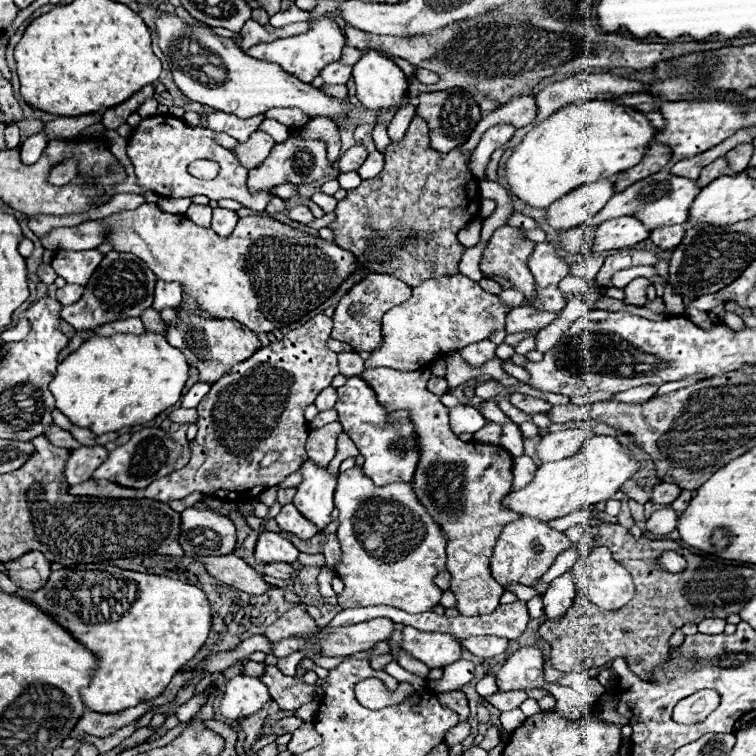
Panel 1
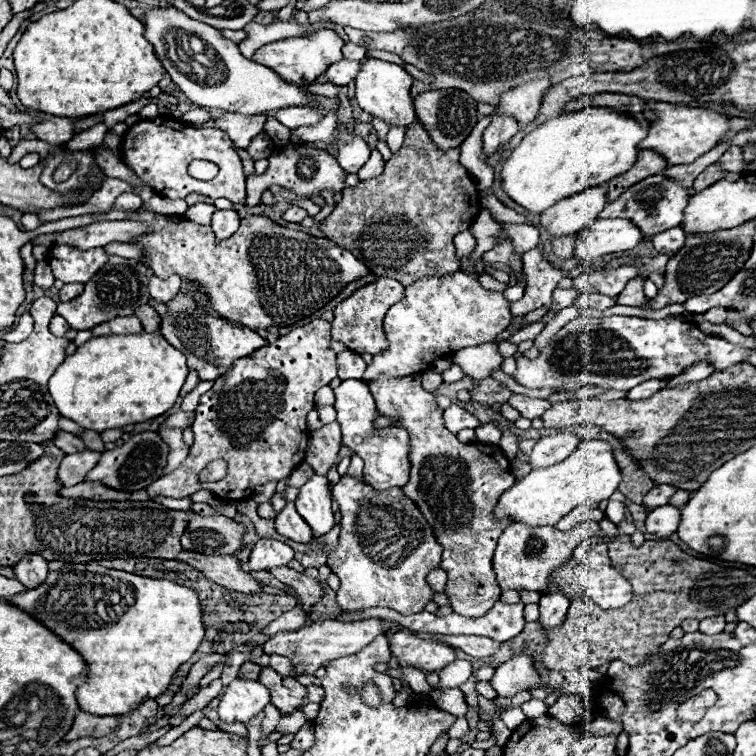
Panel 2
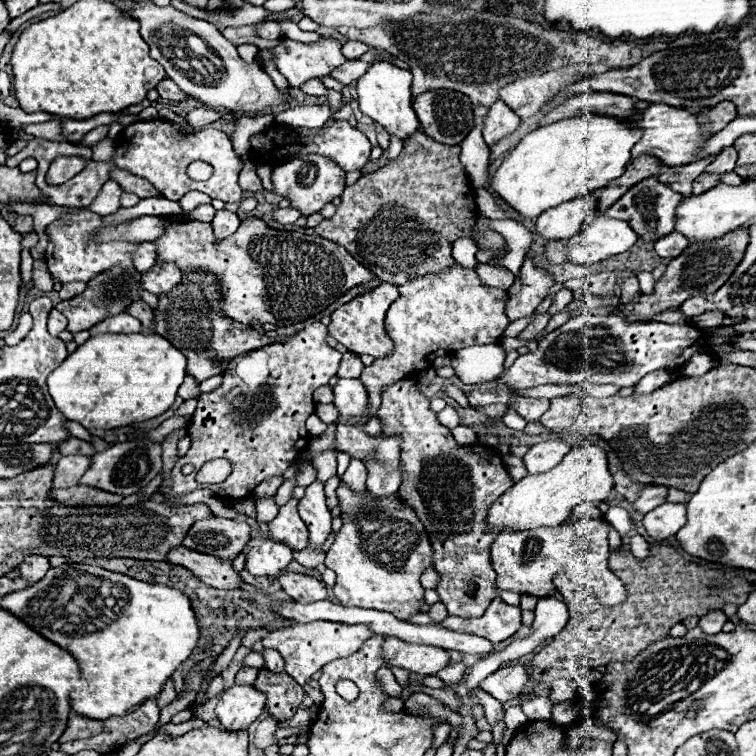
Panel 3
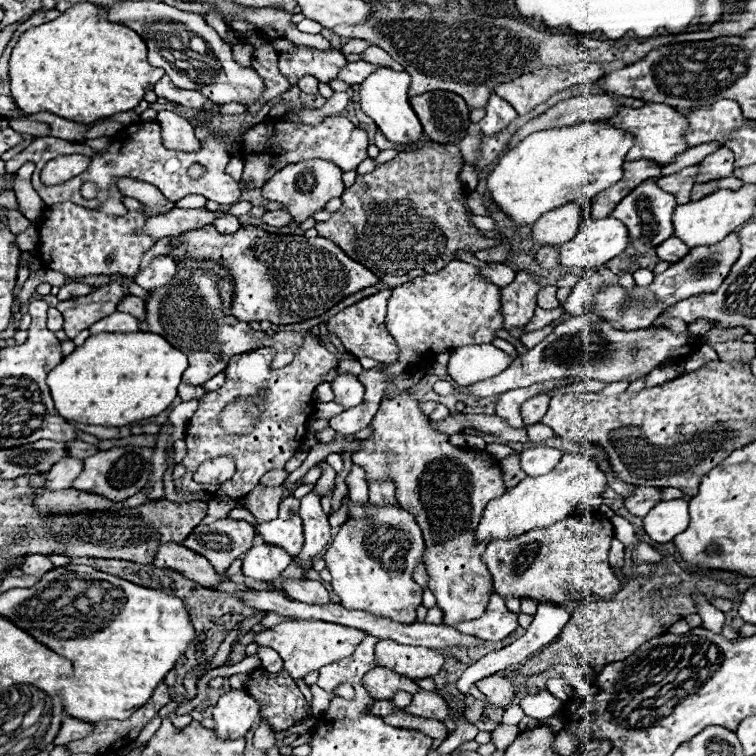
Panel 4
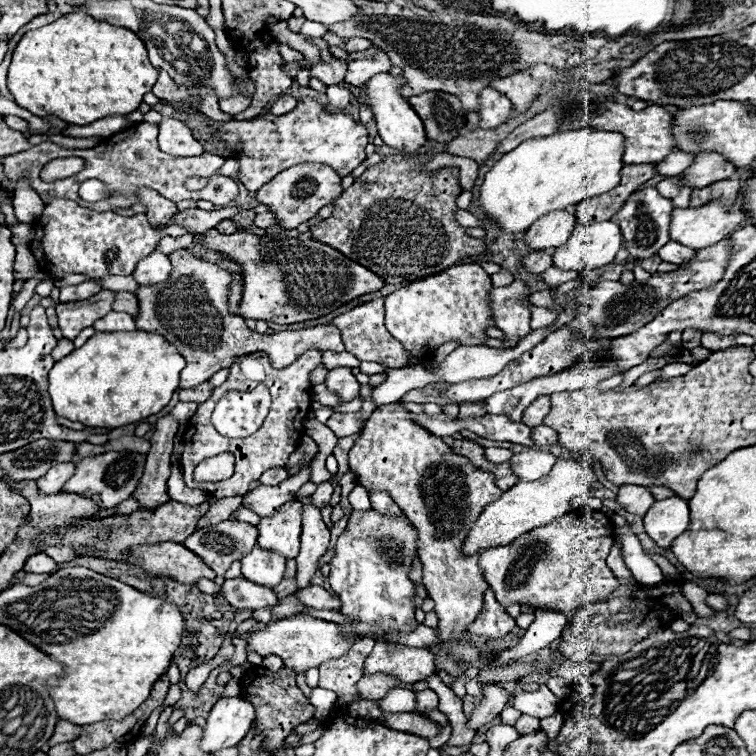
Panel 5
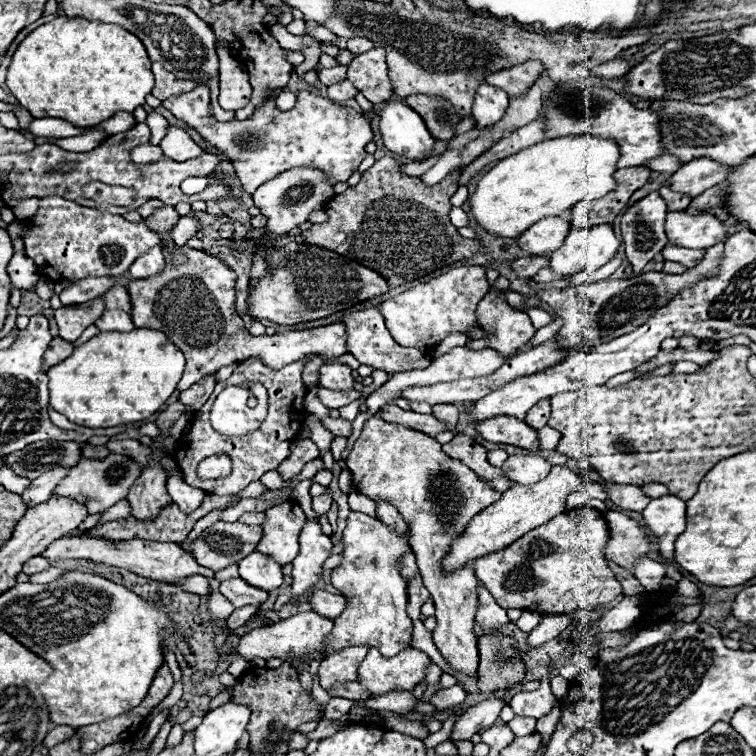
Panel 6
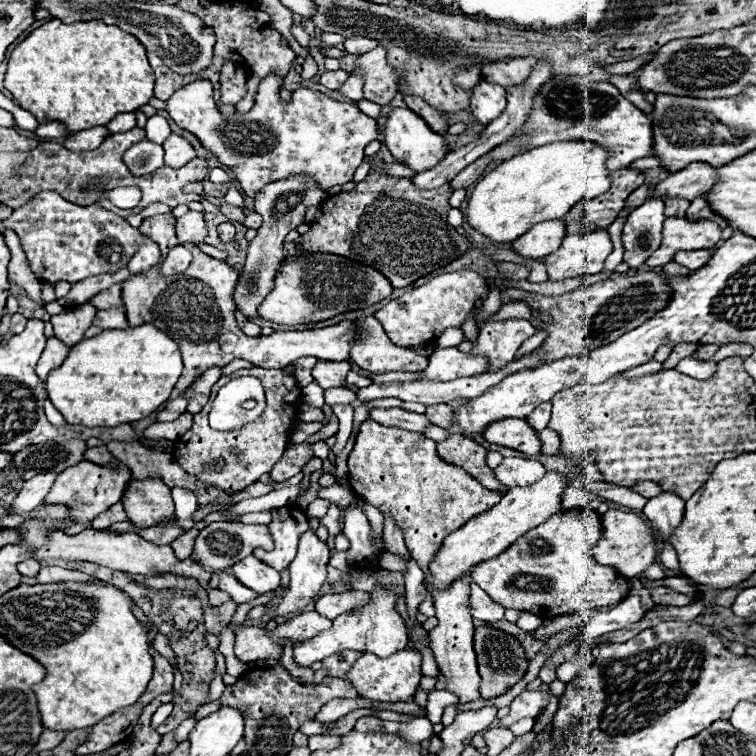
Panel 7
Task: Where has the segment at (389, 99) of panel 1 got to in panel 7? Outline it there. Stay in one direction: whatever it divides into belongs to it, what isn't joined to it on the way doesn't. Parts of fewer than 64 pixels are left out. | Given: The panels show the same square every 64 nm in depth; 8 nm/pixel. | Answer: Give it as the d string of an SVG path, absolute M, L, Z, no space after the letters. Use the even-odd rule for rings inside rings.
M392 108L386 118L386 126L382 128L382 134L384 134L384 144L388 146L392 156L416 172L434 168L440 162L440 158L444 158L444 154L450 150L448 142L436 132L432 132L428 124L408 108Z

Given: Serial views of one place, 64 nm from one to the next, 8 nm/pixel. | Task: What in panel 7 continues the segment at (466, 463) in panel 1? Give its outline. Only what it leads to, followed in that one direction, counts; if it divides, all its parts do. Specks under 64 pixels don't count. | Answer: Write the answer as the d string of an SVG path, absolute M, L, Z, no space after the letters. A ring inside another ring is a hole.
M366 420L360 426L354 450L348 456L350 486L356 496L374 504L380 512L390 512L404 530L410 556L430 578L428 566L438 554L444 538L462 528L470 518L496 506L500 492L490 492L478 484L464 468L446 464L436 452L436 442L424 434L388 428ZM464 574L462 578L452 582L448 588L432 590L438 626L434 630L430 630L430 648L436 656L440 674L448 678L446 690L456 692L460 696L460 704L472 702L480 696L478 694L480 676L478 676L476 654L474 654L474 648L472 648L474 624L472 624L472 616L470 616L470 584L472 584L470 574Z

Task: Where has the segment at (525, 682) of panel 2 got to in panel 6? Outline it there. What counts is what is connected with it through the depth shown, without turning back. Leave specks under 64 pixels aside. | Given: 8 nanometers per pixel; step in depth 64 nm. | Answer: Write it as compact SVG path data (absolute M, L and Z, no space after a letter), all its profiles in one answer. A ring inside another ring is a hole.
M492 692L488 700L476 704L474 708L466 710L460 716L460 720L454 724L450 740L468 740L476 732L490 728L490 724L494 724L498 720L502 706L504 706L502 698L496 692Z

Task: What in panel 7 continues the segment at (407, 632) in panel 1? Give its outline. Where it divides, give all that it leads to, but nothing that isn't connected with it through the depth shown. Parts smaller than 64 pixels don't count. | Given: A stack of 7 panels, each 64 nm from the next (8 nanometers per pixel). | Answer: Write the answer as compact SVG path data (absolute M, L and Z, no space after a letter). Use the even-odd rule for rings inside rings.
M400 650L390 658L378 658L374 654L364 654L352 666L346 680L350 680L362 698L380 700L380 702L406 702L414 696L422 680L422 654L418 650ZM360 662L360 664L358 664Z

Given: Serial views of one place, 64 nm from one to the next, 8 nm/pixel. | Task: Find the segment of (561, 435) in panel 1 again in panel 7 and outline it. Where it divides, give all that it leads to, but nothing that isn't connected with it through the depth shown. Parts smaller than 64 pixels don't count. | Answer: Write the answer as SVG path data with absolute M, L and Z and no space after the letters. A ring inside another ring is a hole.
M504 458L494 472L502 484L512 488L538 482L546 474L546 468L534 458Z

